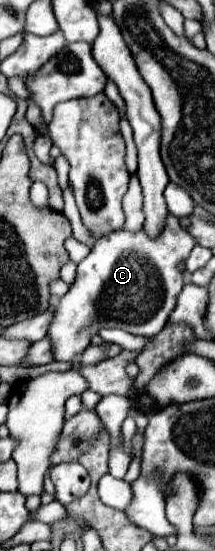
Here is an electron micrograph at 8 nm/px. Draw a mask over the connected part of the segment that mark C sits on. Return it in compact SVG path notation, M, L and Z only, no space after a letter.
M167 214L163 232L157 238L147 236L145 230L139 232L117 230L115 234L99 238L91 248L89 256L77 266L77 278L71 290L61 298L61 302L55 308L55 318L47 334L55 350L55 360L73 360L75 356L79 356L87 348L89 340L103 328L103 318L105 318L105 328L121 328L129 334L143 338L157 336L167 324L169 314L175 308L177 294L183 288L183 276L179 264L183 264L189 258L193 246L195 240L179 226L179 220L173 214Z

